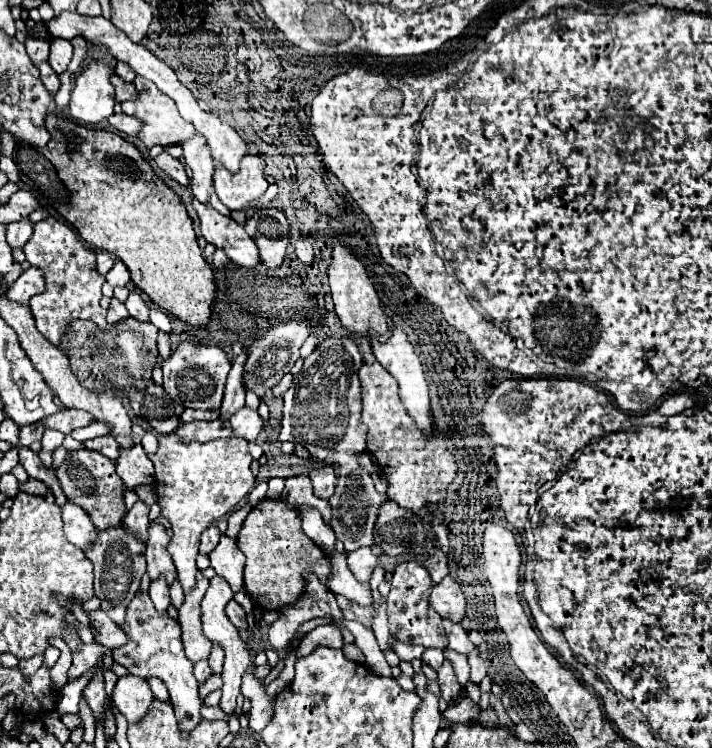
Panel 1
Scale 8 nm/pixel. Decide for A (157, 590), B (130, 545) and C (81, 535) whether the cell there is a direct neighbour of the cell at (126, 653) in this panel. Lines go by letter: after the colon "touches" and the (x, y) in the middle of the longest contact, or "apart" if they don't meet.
A: touches (153, 603)
B: touches (127, 606)
C: apart

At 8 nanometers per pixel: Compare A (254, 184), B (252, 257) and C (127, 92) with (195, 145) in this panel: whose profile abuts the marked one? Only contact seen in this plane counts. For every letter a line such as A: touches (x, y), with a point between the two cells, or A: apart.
A: touches (212, 177)
B: touches (199, 200)
C: apart

